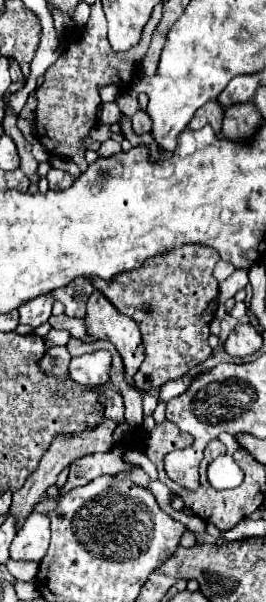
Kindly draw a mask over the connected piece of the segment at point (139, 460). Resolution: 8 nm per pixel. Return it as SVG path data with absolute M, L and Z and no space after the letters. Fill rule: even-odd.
M130 448L123 453L123 458L134 465L142 467L150 479L156 480L158 477L155 465L149 460L144 450Z

